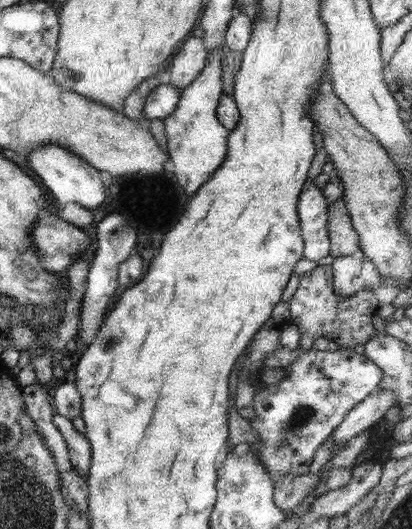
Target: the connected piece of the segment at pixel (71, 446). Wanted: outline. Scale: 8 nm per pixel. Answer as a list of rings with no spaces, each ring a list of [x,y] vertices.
[[[54,412],[53,423],[64,436],[68,448],[68,459],[73,465],[73,468],[79,473],[89,474],[89,467],[91,464],[91,445],[85,434],[80,434],[72,426],[72,421],[64,415],[58,415]]]

